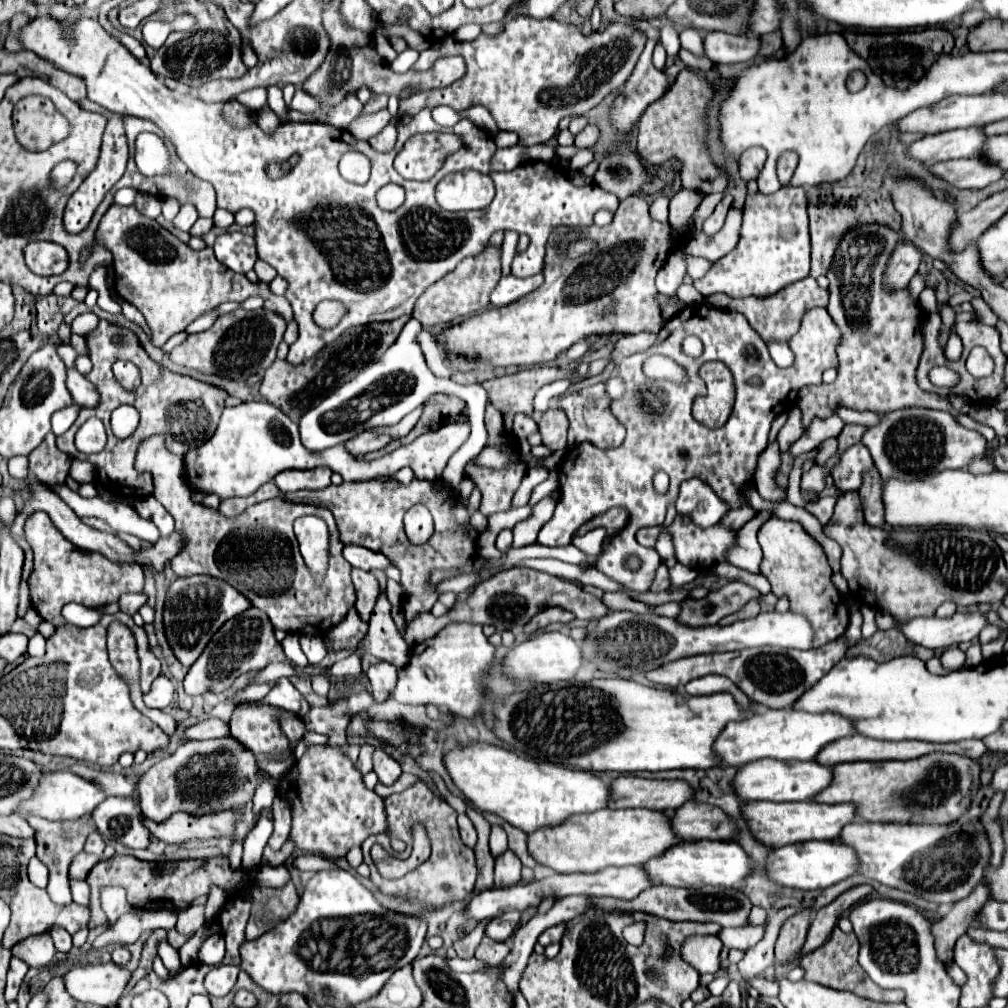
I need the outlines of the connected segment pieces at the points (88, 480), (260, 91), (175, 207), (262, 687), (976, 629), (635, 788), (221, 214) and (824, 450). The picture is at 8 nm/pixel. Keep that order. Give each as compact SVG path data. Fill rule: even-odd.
M74 460L70 468L70 476L78 484L94 484L94 466L86 460Z
M254 88L254 90L240 92L236 100L250 110L260 110L266 104L266 88Z
M164 198L162 200L162 214L164 214L164 218L170 222L170 220L174 220L174 216L178 214L178 210L180 210L180 204L174 200L174 198Z
M276 682L250 684L250 686L244 688L240 694L234 694L234 696L232 696L232 702L234 702L234 704L240 704L240 702L246 702L246 700L250 700L250 702L260 700L260 698L264 698L264 696L272 690L272 686L276 686Z
M956 612L952 618L946 620L940 620L936 616L914 618L900 630L906 634L910 642L930 650L940 650L950 648L952 644L974 640L986 624L988 618L984 612L972 612L972 614Z
M620 776L612 782L610 808L650 808L678 810L694 798L694 790L684 780L646 780Z
M216 210L213 216L213 223L216 228L226 230L234 224L234 214L230 214L228 210Z
M830 438L830 440L824 440L820 446L818 446L818 454L816 454L816 464L824 466L830 456L834 456L838 450L838 440L836 438Z

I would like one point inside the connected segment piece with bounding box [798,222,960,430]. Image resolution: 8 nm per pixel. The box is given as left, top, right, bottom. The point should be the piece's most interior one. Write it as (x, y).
(882, 342)

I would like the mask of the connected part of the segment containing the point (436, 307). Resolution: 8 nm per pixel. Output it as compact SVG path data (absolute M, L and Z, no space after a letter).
M488 246L480 256L466 258L458 264L450 274L438 280L432 288L428 288L416 302L412 316L420 320L424 328L428 326L446 326L452 324L460 316L470 316L490 306L490 292L496 288L500 280L500 248Z

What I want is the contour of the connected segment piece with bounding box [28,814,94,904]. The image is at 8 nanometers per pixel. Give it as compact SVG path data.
M86 814L80 820L72 820L72 822L56 822L56 820L46 820L46 818L38 818L38 816L30 816L28 824L36 832L34 838L36 838L36 844L38 844L38 858L50 870L50 882L46 886L46 892L50 894L50 898L56 904L70 904L72 896L70 896L68 866L70 866L72 858L84 848L84 842L86 842L88 834L94 832L94 820L92 820L92 816Z

